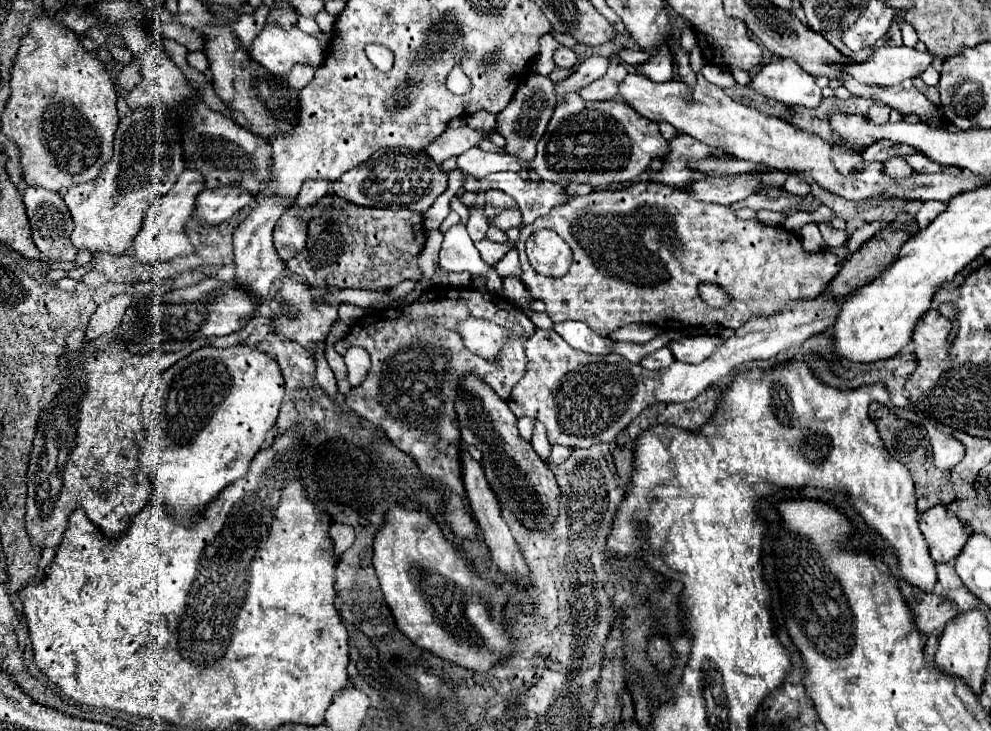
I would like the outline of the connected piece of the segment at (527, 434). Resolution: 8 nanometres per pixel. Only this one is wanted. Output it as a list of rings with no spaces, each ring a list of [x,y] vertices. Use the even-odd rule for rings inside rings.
[[[519,418],[517,426],[519,426],[519,433],[528,442],[531,442],[533,430],[535,430],[535,422],[533,418]]]

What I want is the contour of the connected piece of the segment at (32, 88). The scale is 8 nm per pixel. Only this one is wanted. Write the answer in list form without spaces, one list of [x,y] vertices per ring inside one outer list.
[[[47,16],[33,20],[29,34],[21,38],[11,72],[11,96],[1,112],[1,132],[19,148],[23,180],[29,186],[43,186],[51,192],[63,192],[73,184],[95,180],[113,156],[113,136],[119,124],[115,104],[117,92],[105,64],[91,54],[83,54],[81,42],[65,26]]]

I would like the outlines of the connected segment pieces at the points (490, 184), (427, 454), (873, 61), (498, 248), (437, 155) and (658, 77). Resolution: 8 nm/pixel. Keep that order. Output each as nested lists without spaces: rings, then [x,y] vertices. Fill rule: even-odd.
[[[495,172],[489,174],[489,178],[465,178],[465,190],[467,192],[485,192],[489,188],[499,188],[505,194],[509,194],[521,212],[523,212],[523,222],[529,224],[539,216],[549,214],[551,208],[561,206],[573,196],[565,192],[563,186],[553,184],[553,182],[533,182],[533,180],[521,180],[517,172]]]
[[[429,286],[413,304],[409,304],[407,308],[381,308],[381,310],[371,310],[369,314],[365,314],[363,318],[359,318],[355,324],[351,324],[349,332],[345,338],[341,338],[335,344],[335,350],[343,356],[347,352],[349,346],[363,346],[369,354],[371,354],[371,370],[367,374],[367,378],[363,380],[361,386],[351,388],[351,392],[345,398],[345,404],[355,410],[359,416],[363,416],[365,420],[369,420],[373,426],[381,428],[387,438],[393,442],[393,446],[397,446],[399,450],[403,450],[405,454],[409,454],[421,474],[425,478],[431,478],[433,482],[441,482],[439,492],[443,492],[443,520],[445,524],[451,528],[451,532],[455,534],[457,540],[469,540],[475,546],[481,546],[481,532],[479,526],[471,514],[469,502],[467,502],[467,494],[463,488],[463,480],[461,480],[461,426],[457,422],[457,412],[453,410],[453,400],[459,392],[459,382],[473,374],[477,378],[481,378],[485,384],[489,384],[499,398],[507,400],[511,394],[511,388],[521,380],[521,376],[525,374],[525,342],[527,338],[533,334],[535,324],[517,308],[513,308],[509,302],[501,302],[491,294],[479,294],[479,290],[471,290],[471,288],[445,288],[445,286],[435,286],[435,294],[433,294],[433,286]],[[463,318],[487,318],[491,322],[495,322],[497,326],[507,330],[507,342],[501,348],[499,360],[489,362],[479,358],[477,354],[469,352],[463,344],[461,334],[457,332],[457,326]]]
[[[883,46],[877,48],[869,60],[847,66],[845,70],[865,84],[899,86],[905,78],[919,76],[933,60],[929,50],[919,52],[917,48],[907,46]]]
[[[483,238],[483,240],[475,242],[475,248],[479,250],[481,258],[483,258],[489,266],[493,266],[493,264],[497,264],[497,262],[505,256],[505,252],[507,252],[509,248],[513,248],[513,240],[507,240],[505,244],[495,244],[495,242],[489,242],[487,238]]]
[[[467,124],[465,126],[459,126],[459,128],[447,128],[439,138],[435,138],[429,146],[425,146],[425,152],[429,152],[429,156],[437,164],[441,164],[447,158],[459,156],[465,150],[469,150],[473,146],[479,146],[479,142],[489,140],[489,136],[493,132],[497,132],[497,128],[493,128],[489,132],[483,132],[483,130],[469,128]]]
[[[659,50],[653,60],[641,64],[641,72],[653,82],[667,82],[673,78],[673,62],[669,62],[669,54]]]

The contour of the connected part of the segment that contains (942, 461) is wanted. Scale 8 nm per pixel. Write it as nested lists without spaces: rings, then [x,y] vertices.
[[[931,426],[927,428],[927,434],[929,434],[929,442],[933,446],[933,464],[939,470],[951,470],[963,458],[961,442],[957,442],[955,438],[951,438]]]

